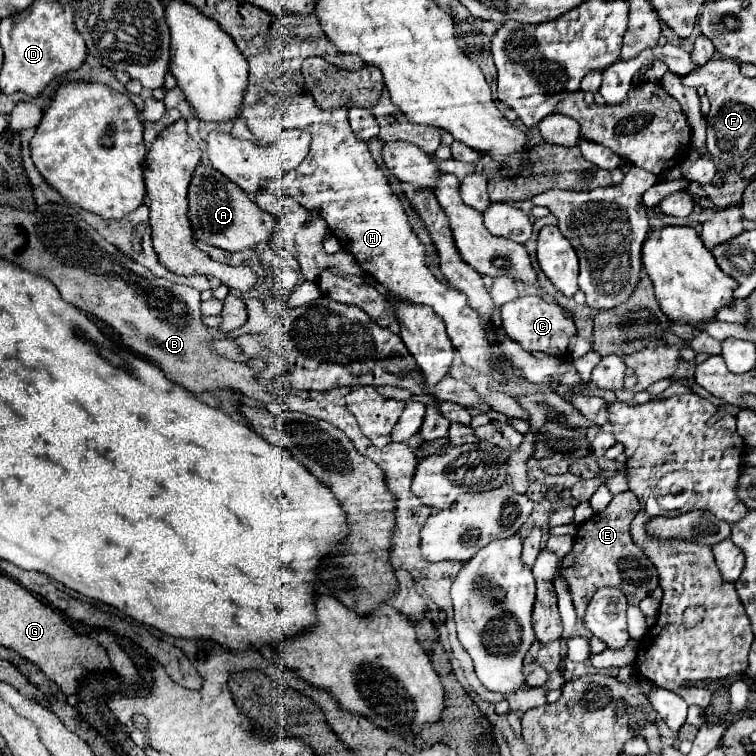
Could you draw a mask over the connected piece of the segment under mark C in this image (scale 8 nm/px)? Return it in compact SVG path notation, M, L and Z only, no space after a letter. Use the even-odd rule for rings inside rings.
M522 296L502 306L502 328L504 332L516 340L522 342L524 350L528 352L546 352L552 356L562 356L568 350L570 336L576 334L576 326L572 320L568 320L562 312L562 308L554 302L546 302L540 296Z

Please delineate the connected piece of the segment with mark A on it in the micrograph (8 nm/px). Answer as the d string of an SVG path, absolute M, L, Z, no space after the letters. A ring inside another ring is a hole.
M204 164L196 166L190 180L188 218L196 240L228 252L256 248L258 244L270 244L276 232L276 218L272 214L260 210L248 198L248 194L240 190L240 186L224 178L224 174L220 174L212 166L204 166Z

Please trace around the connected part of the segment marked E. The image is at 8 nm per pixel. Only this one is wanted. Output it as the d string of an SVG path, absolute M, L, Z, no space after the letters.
M620 492L612 498L612 502L602 510L602 514L596 514L594 518L586 520L578 526L578 534L574 540L574 548L564 556L560 574L564 576L566 584L570 586L572 602L578 612L578 620L584 618L584 612L600 588L618 588L626 594L628 604L638 604L646 596L652 594L652 590L658 586L658 574L648 556L632 542L630 538L630 522L638 514L640 504L632 492Z

